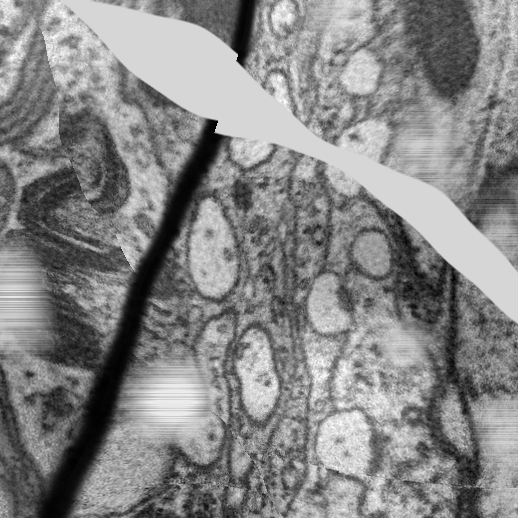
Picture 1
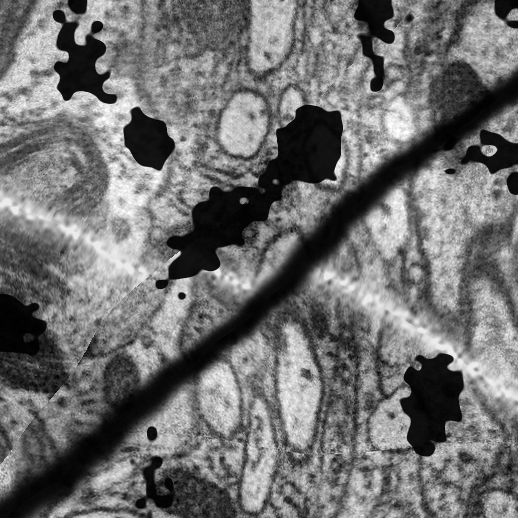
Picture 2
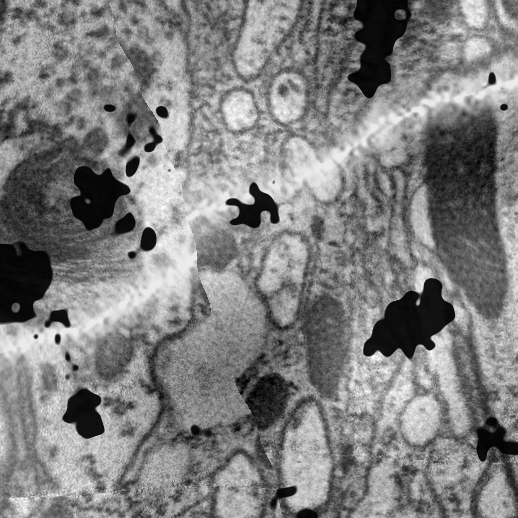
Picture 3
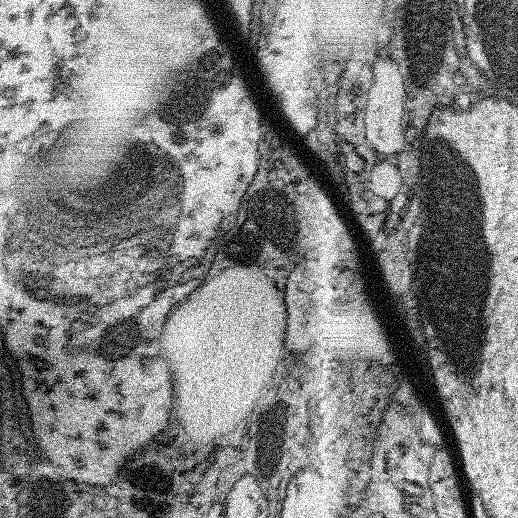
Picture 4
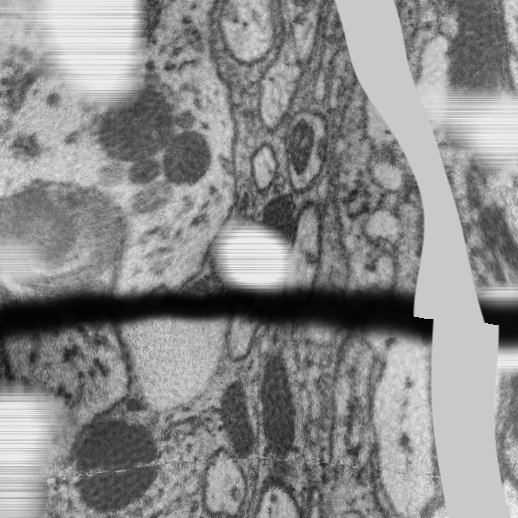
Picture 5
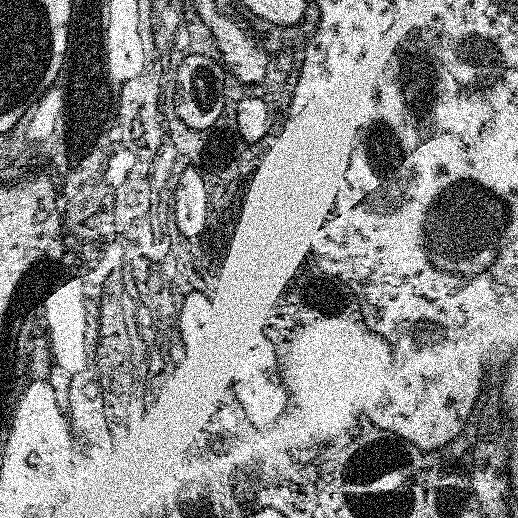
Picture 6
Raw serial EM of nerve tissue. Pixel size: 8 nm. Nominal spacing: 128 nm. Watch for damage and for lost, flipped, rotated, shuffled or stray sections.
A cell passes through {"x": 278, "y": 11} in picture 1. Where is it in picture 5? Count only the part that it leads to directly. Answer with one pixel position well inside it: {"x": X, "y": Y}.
{"x": 305, "y": 143}

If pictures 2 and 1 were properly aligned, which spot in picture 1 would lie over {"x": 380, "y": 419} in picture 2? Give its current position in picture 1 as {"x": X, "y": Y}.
{"x": 335, "y": 437}

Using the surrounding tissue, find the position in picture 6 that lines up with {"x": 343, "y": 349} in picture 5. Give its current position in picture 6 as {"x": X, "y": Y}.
{"x": 102, "y": 388}

